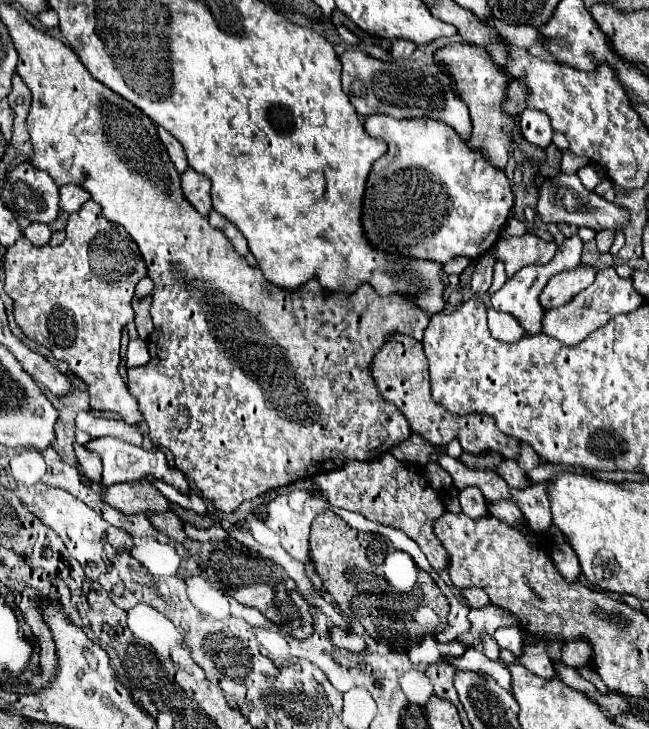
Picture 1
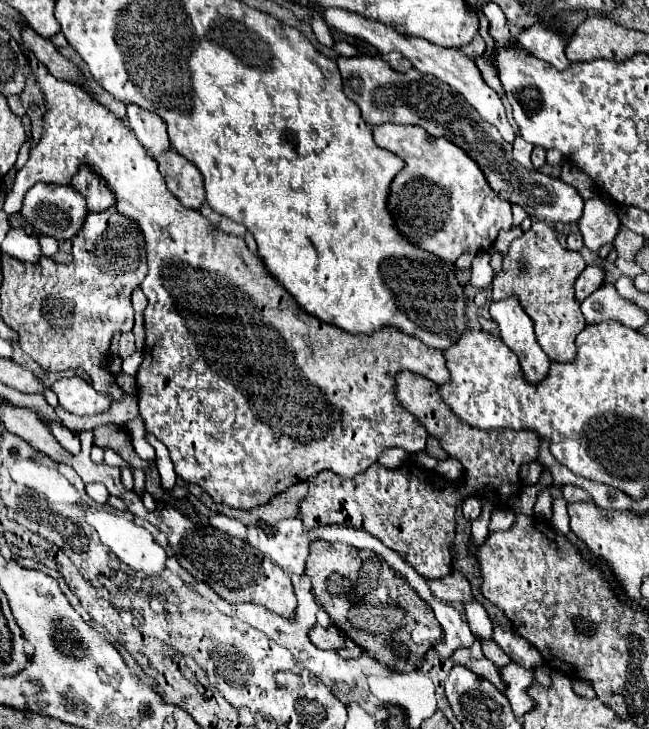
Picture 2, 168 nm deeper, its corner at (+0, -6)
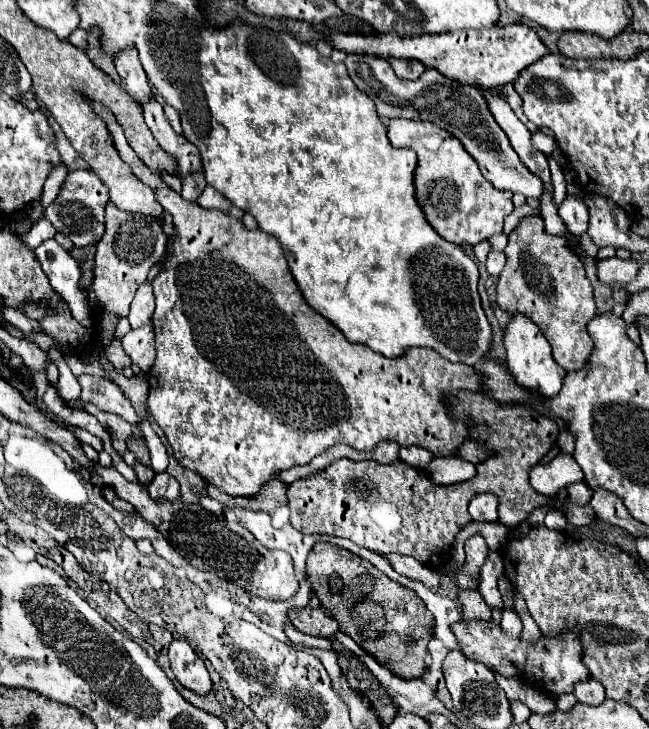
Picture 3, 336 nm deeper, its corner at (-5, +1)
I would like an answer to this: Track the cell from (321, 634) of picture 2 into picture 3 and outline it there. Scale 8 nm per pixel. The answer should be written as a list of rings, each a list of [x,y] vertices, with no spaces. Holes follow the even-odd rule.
[[[302,608],[288,614],[290,622],[304,634],[318,638],[332,638],[338,632],[338,624],[332,616],[328,616],[322,608]]]

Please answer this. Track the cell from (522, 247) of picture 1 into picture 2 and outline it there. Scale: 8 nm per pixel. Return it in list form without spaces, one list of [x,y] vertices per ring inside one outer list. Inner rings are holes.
[[[533,221],[531,229],[525,231],[519,239],[511,241],[509,251],[503,257],[503,267],[501,271],[495,275],[493,279],[493,301],[501,301],[507,299],[509,295],[517,297],[523,311],[531,317],[533,327],[535,327],[535,335],[539,345],[543,347],[543,351],[549,355],[551,361],[557,363],[573,363],[577,357],[577,347],[575,347],[575,337],[579,335],[579,331],[585,327],[585,317],[581,313],[579,301],[573,297],[573,283],[577,281],[577,275],[585,269],[585,261],[581,257],[581,253],[573,253],[561,247],[561,243],[557,241],[557,233],[555,229],[551,229],[547,223],[541,221]]]

